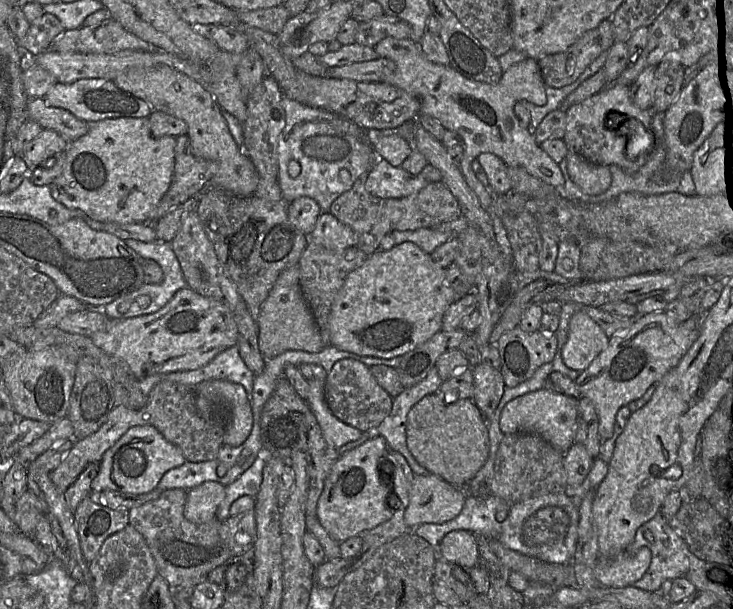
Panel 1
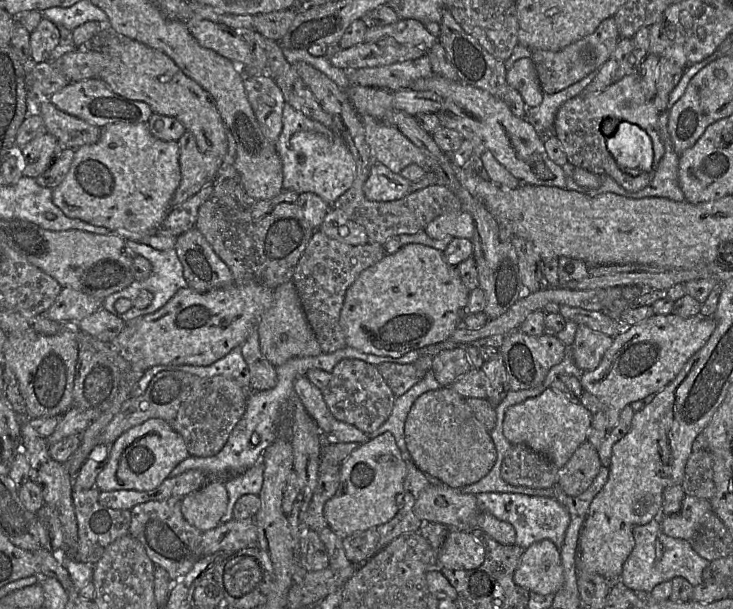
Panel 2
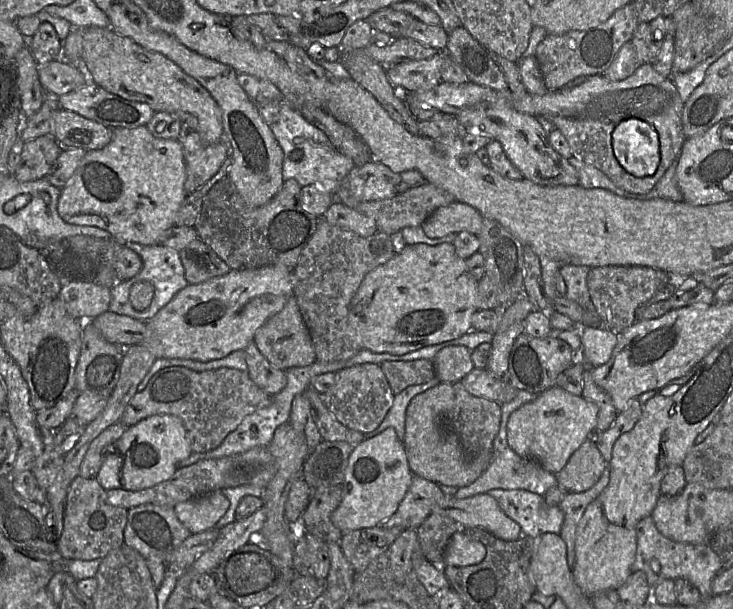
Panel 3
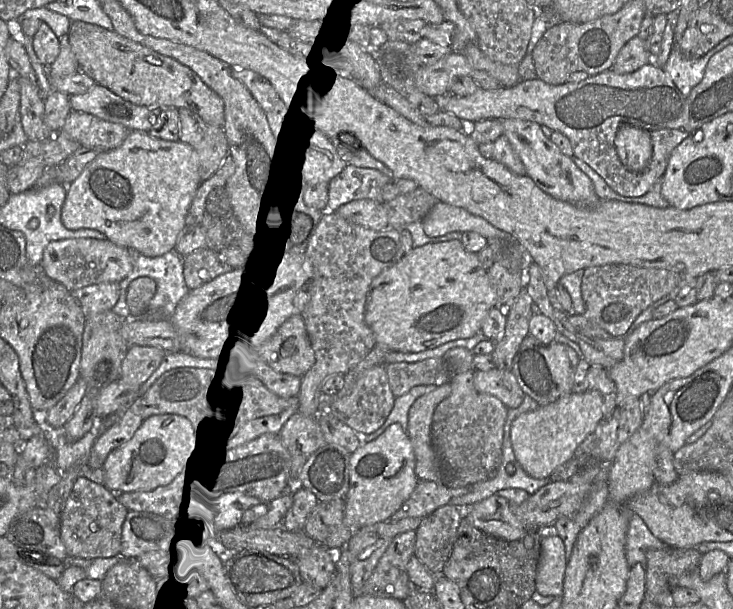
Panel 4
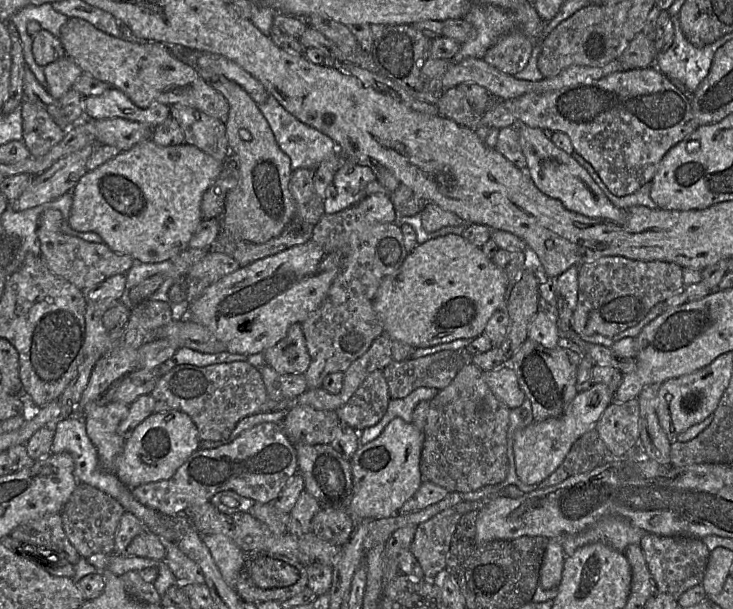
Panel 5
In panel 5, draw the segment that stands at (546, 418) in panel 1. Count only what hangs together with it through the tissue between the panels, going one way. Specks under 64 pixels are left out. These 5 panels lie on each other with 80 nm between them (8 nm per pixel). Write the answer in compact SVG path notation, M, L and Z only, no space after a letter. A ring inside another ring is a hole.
M592 384L588 390L578 392L561 416L532 422L518 429L513 441L518 478L526 485L539 484L545 480L561 465L573 443L584 433L595 428L597 421L613 399L614 392L607 385Z

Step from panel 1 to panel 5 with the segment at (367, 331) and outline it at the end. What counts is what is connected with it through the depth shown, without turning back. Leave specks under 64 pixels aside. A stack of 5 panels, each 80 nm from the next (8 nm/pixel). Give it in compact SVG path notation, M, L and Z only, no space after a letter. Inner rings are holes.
M447 234L418 244L408 253L400 268L382 280L375 294L373 307L383 325L383 332L414 348L425 348L480 336L493 313L506 309L507 296L506 272L496 266L481 248L461 235Z

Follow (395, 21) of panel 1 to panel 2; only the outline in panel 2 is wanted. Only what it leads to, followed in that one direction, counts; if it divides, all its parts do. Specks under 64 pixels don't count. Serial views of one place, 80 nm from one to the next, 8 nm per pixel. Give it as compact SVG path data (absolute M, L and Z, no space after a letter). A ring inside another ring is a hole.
M400 19L390 25L372 26L365 34L365 41L368 43L376 43L378 40L386 38L391 38L397 44L426 49L430 49L439 42L439 38L431 34L423 23L414 19Z

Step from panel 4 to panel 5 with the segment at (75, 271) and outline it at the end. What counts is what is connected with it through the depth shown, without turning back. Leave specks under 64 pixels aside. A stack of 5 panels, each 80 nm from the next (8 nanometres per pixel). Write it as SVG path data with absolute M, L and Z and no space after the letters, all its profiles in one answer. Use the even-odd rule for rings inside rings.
M56 209L46 210L38 221L37 237L41 256L49 270L78 289L88 289L117 274L126 274L133 266L129 255L112 251L105 243L92 243L61 231L62 213Z

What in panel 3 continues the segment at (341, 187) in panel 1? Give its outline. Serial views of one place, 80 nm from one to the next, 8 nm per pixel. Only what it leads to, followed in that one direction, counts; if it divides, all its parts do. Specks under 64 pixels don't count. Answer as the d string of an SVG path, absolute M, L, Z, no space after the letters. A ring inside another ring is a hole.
M287 102L281 104L279 119L270 125L270 129L284 153L282 170L284 181L295 179L302 187L317 185L333 195L340 188L352 168L356 166L351 158L340 153L332 145L322 130L310 123ZM296 150L303 152L303 156L297 161L291 158L291 154Z

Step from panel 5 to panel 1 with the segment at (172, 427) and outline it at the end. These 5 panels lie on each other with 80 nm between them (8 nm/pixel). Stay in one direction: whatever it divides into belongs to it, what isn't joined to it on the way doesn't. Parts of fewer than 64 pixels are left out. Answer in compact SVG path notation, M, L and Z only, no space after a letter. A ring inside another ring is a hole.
M150 425L133 427L104 453L98 475L91 483L91 489L93 492L113 490L146 494L155 490L164 474L185 462L181 449L167 441L155 427Z

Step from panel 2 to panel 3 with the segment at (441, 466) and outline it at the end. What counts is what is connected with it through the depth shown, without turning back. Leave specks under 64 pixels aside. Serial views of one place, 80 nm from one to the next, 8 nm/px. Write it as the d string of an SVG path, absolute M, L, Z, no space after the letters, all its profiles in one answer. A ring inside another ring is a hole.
M440 382L434 388L416 395L406 410L406 433L403 443L413 475L430 480L440 486L460 489L472 484L482 475L491 462L493 451L468 456L458 436L452 431L444 430L444 417L453 408L454 402L453 385L445 382Z

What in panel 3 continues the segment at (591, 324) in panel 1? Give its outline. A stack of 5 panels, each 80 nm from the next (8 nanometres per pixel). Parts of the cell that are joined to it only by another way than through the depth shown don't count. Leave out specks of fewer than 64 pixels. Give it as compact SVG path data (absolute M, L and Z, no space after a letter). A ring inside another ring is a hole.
M582 327L580 330L581 350L588 368L606 364L617 344L617 335L608 329Z

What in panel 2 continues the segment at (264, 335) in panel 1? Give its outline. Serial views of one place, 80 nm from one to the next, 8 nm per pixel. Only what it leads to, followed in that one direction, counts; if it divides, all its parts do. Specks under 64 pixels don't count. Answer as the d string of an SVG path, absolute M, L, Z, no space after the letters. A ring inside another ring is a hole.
M293 280L279 285L274 290L273 304L262 316L258 324L258 333L261 351L275 367L291 358L322 354L322 349L306 318Z

